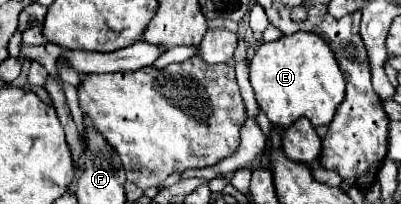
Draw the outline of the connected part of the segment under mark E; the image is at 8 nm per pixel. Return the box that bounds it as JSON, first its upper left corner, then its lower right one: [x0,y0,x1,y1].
[250,33,344,129]

